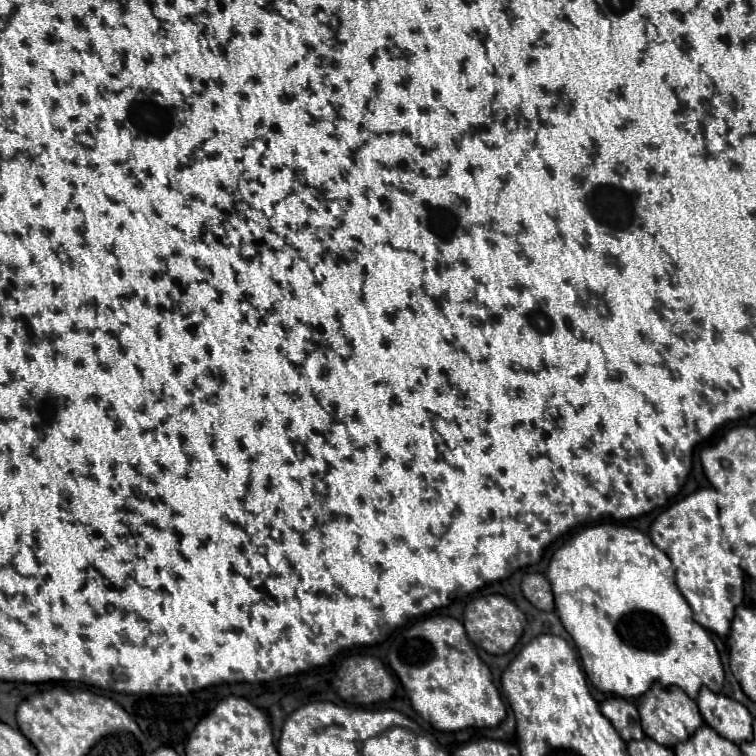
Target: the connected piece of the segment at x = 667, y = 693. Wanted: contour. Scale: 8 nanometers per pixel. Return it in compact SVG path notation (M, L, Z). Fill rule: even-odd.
M655 684L651 690L647 690L639 698L637 708L639 708L639 714L641 714L641 726L643 726L643 732L647 734L647 738L651 738L651 740L655 740L655 742L659 742L661 746L667 746L667 748L673 748L675 744L685 742L703 724L703 718L699 714L695 700L691 700L677 686L671 686L671 688L665 690L659 684Z

